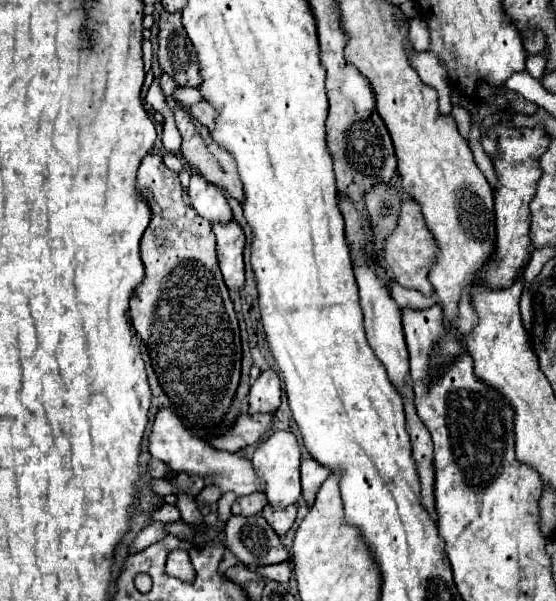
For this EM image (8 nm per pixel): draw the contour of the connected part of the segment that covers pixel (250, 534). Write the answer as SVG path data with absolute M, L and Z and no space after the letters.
M259 514L249 518L231 516L225 524L225 544L243 564L267 566L289 560L289 552Z

